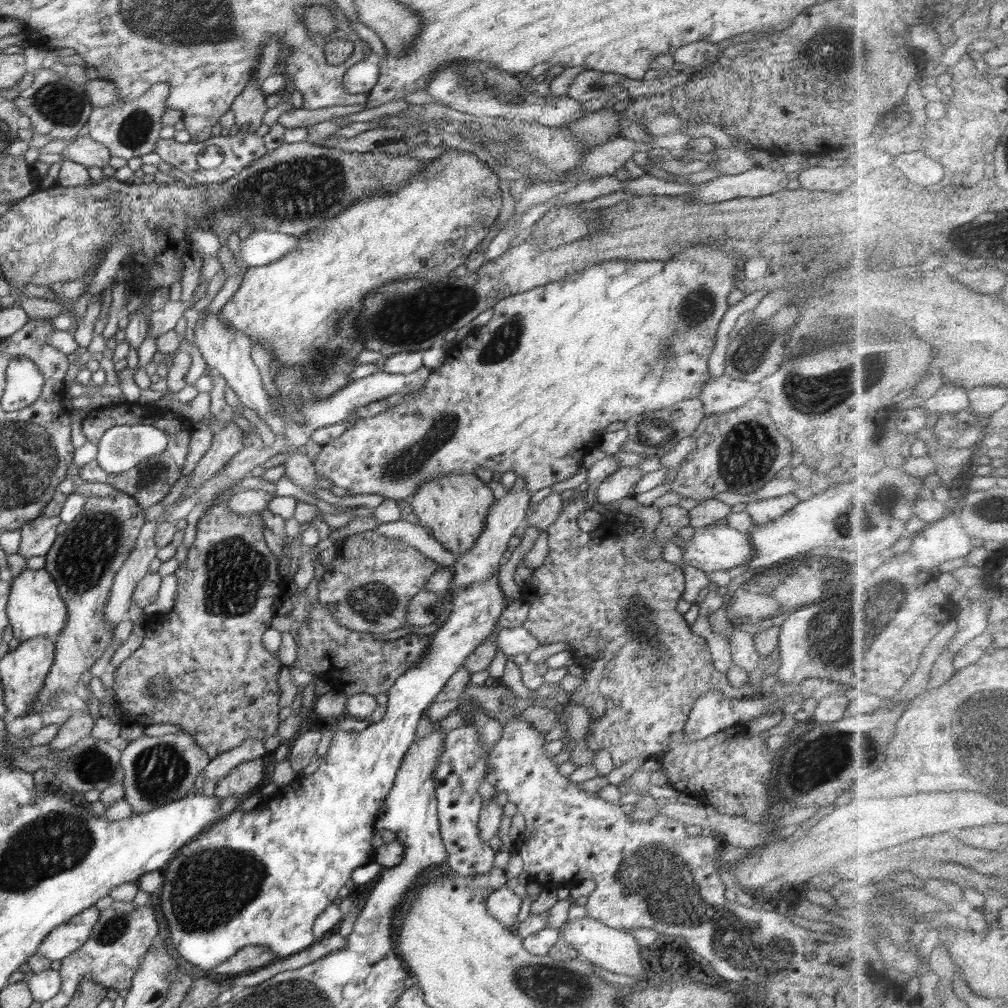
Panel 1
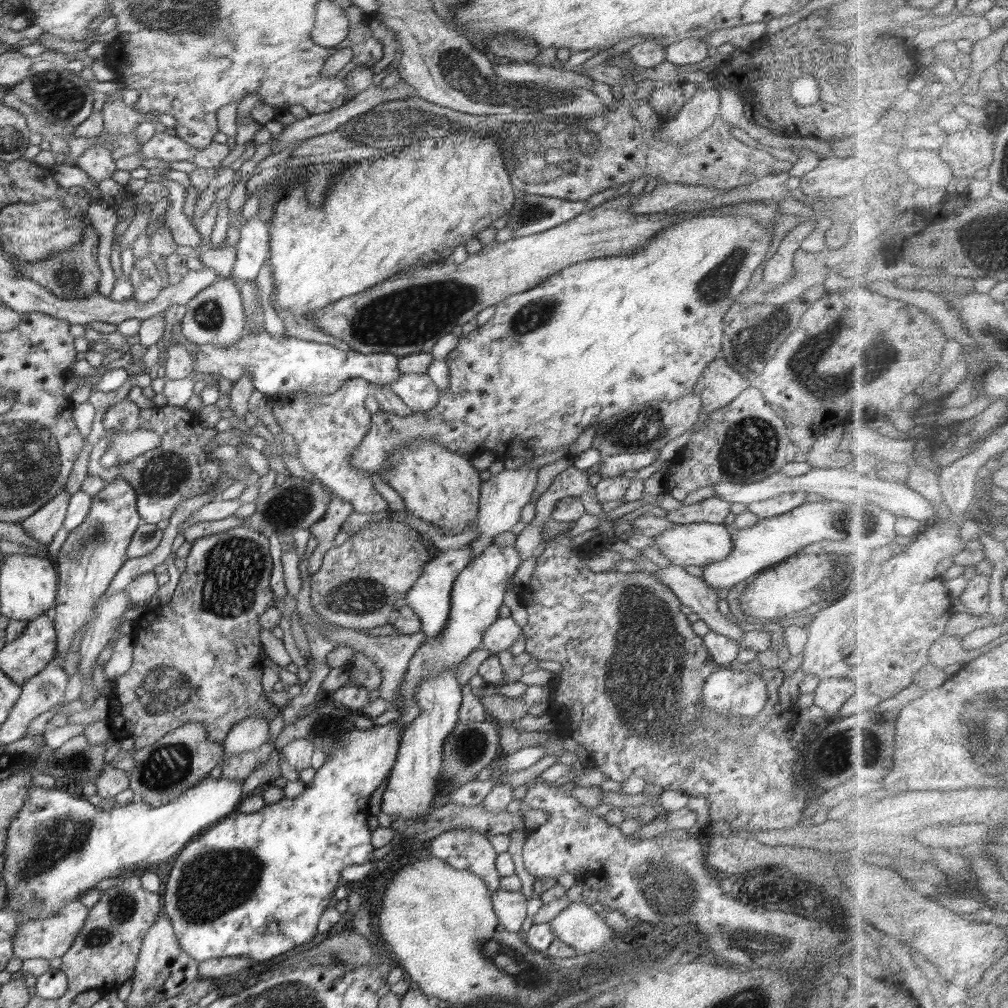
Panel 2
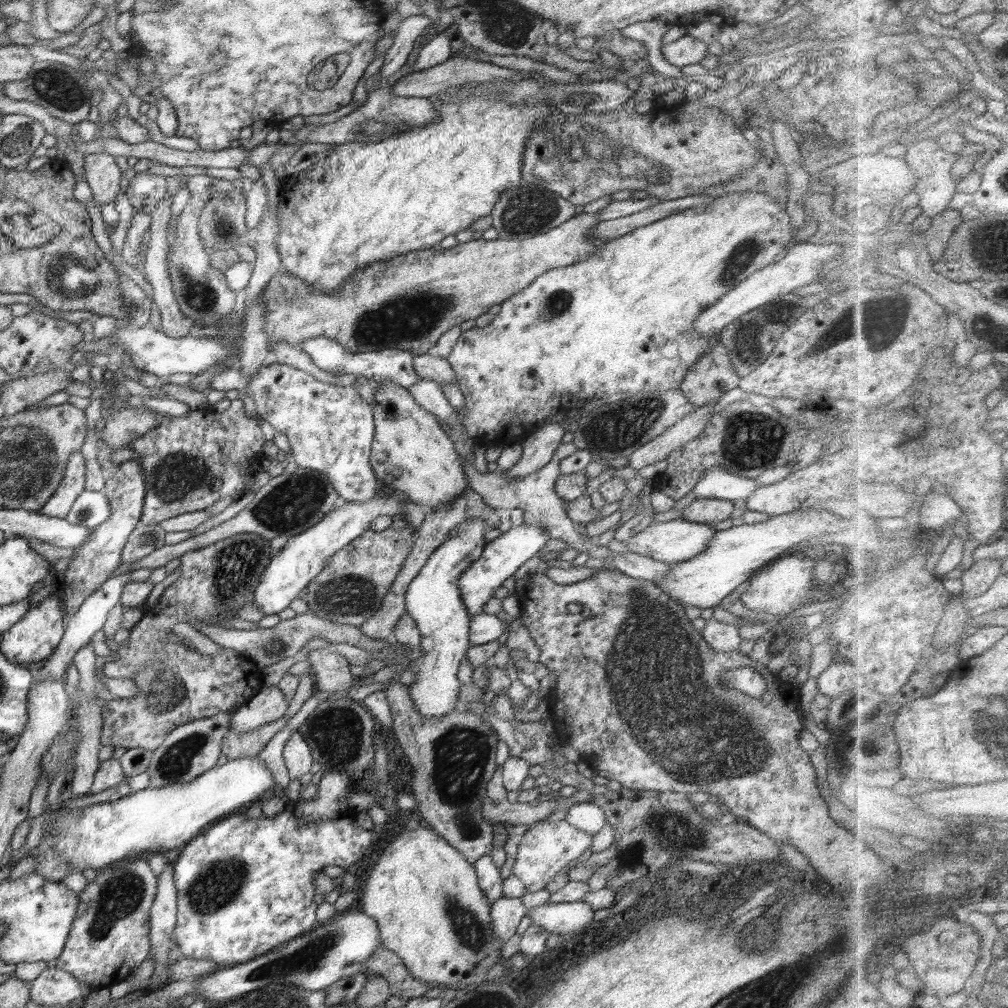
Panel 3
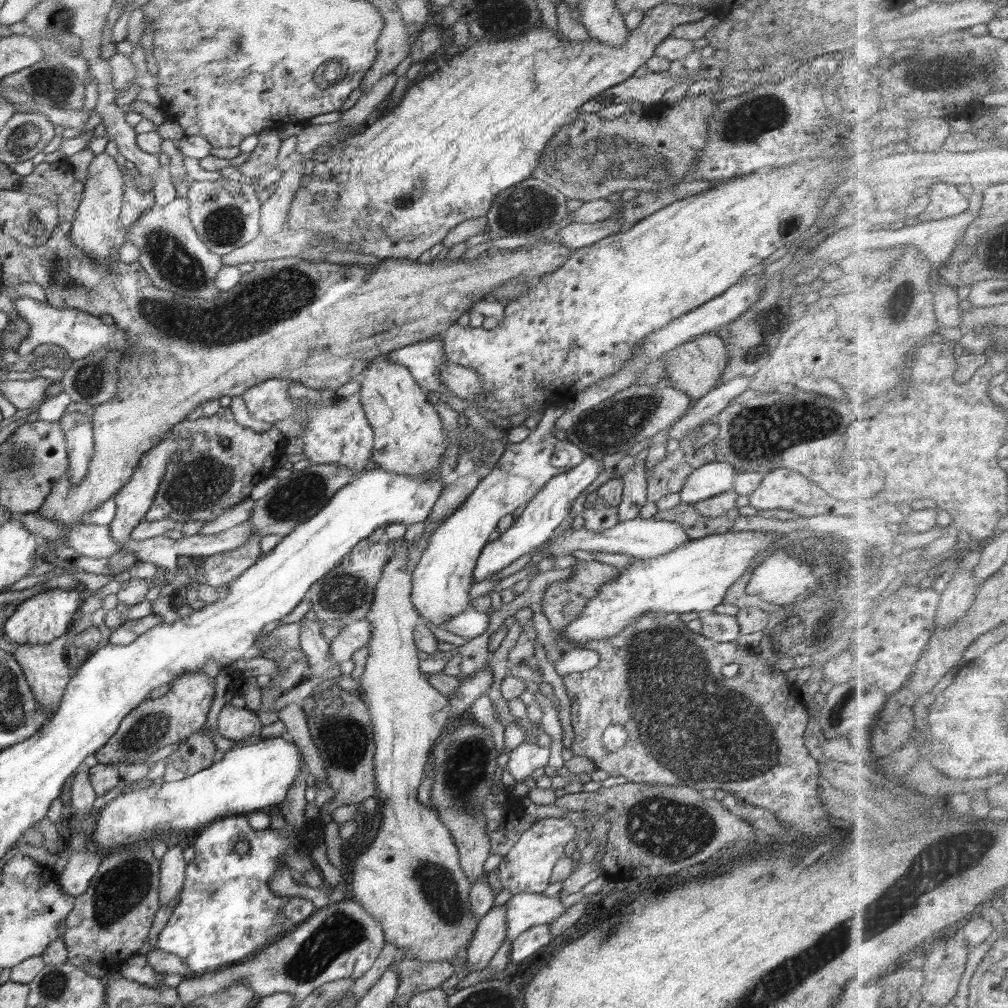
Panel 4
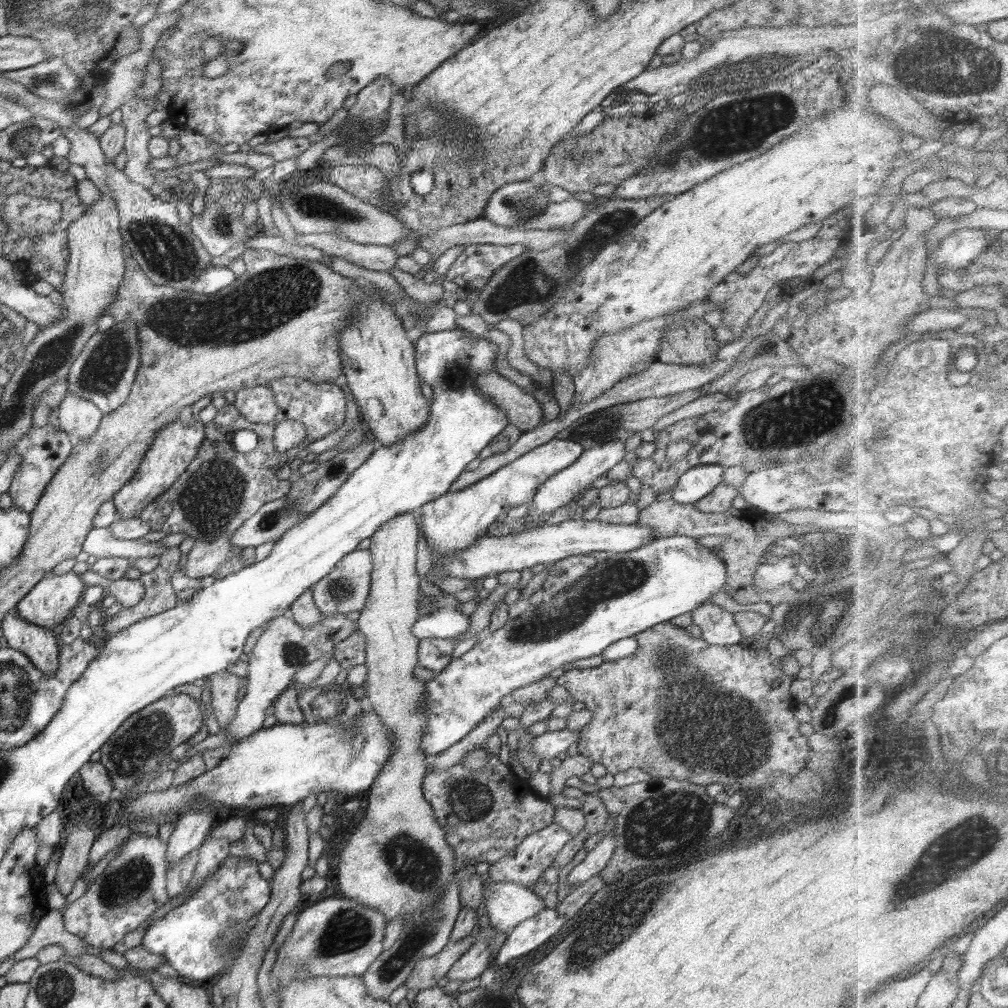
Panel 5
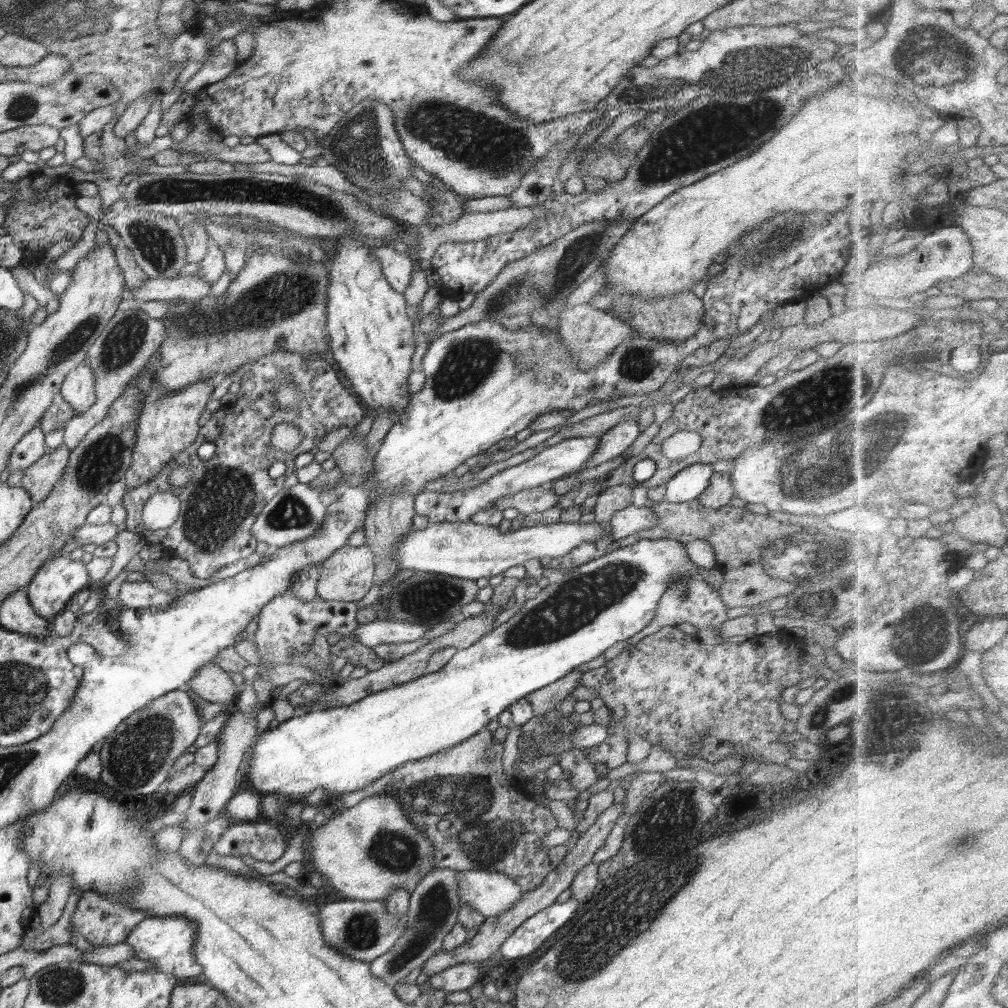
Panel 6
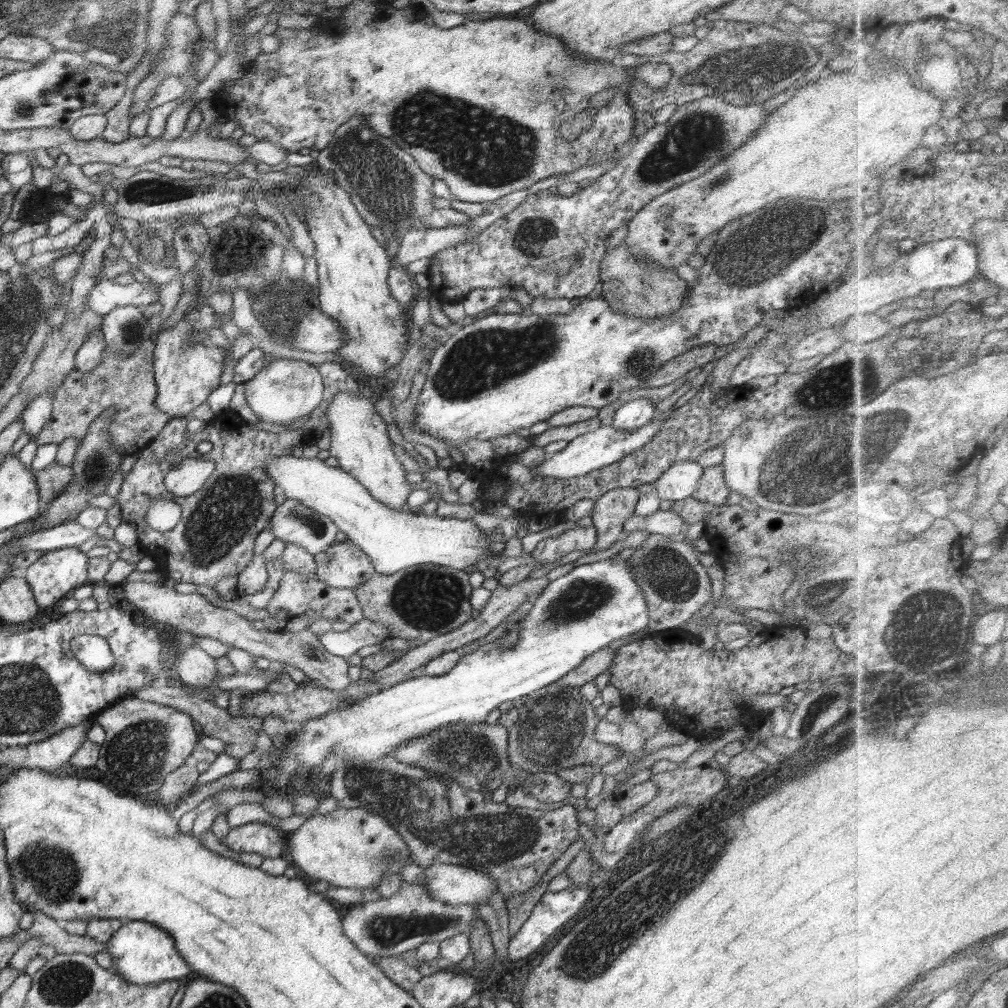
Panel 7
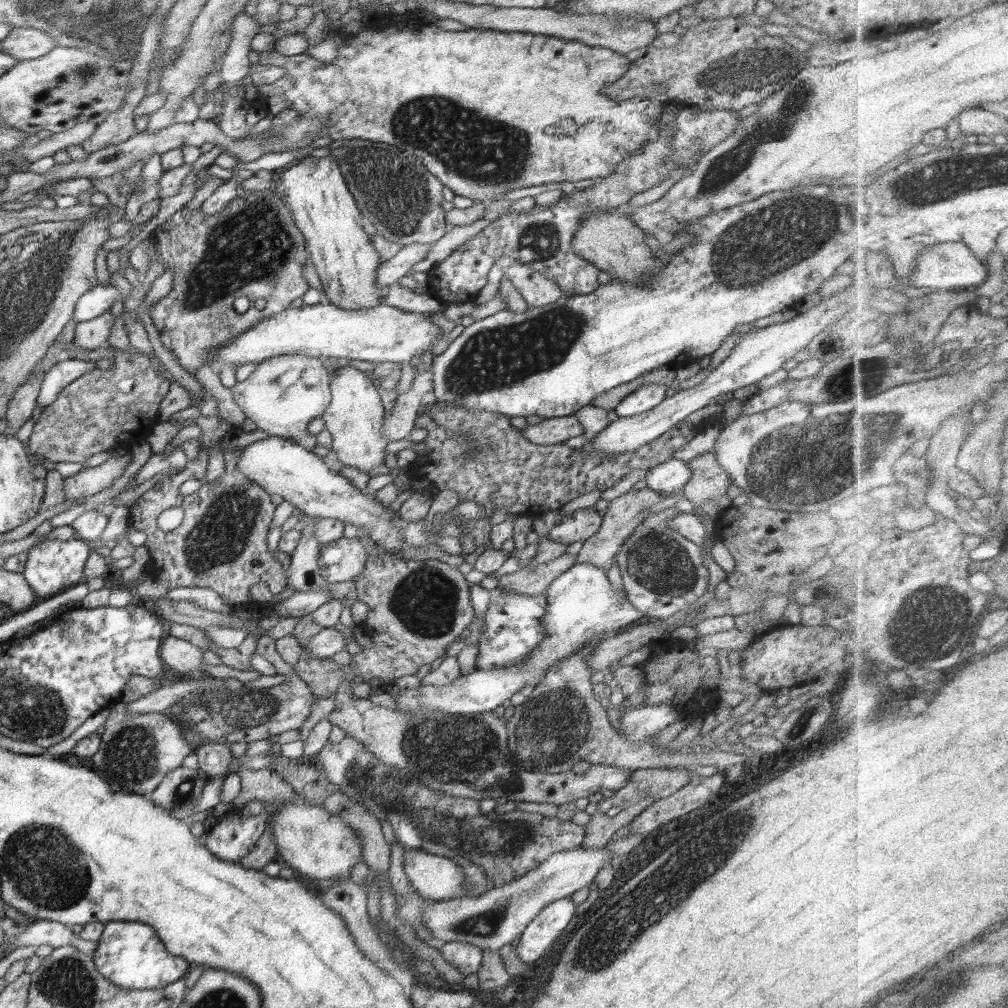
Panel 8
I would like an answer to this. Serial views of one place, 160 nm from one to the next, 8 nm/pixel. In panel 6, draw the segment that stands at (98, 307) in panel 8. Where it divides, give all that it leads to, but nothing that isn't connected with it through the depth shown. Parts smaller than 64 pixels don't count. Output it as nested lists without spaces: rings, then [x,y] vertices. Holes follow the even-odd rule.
[[[180,275],[173,279],[149,278],[139,288],[129,289],[136,301],[195,301],[209,296],[213,284],[206,281],[198,275]]]

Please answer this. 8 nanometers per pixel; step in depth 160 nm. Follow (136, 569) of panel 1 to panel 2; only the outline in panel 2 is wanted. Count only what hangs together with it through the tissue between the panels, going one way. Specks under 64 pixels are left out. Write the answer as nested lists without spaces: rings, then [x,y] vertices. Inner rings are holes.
[[[125,590],[106,597],[97,606],[97,617],[82,638],[79,646],[81,661],[78,673],[86,678],[82,683],[82,695],[80,697],[85,702],[85,708],[90,707],[97,699],[96,689],[92,685],[91,666],[97,660],[100,652],[106,649],[110,643],[112,635],[118,630],[118,622],[122,618],[122,614],[129,608],[129,596]]]

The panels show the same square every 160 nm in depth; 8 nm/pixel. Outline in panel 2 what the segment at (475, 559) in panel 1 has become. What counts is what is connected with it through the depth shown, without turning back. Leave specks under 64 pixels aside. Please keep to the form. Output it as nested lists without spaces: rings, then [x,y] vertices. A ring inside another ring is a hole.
[[[526,460],[522,465],[515,467],[514,470],[506,470],[491,476],[488,481],[482,481],[480,484],[480,501],[478,501],[478,517],[476,524],[480,529],[480,536],[473,542],[474,554],[472,561],[478,555],[482,555],[488,547],[494,545],[494,539],[504,532],[511,532],[512,528],[520,521],[522,509],[532,500],[532,492],[534,492],[537,484],[536,477],[538,473],[536,469],[528,469],[528,465],[532,460]]]

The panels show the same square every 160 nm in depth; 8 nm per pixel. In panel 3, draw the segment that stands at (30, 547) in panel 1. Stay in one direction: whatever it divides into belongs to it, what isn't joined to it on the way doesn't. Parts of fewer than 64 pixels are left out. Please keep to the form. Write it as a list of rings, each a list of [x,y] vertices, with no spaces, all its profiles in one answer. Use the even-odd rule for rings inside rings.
[[[80,451],[75,452],[69,458],[58,489],[54,491],[52,498],[38,512],[48,517],[66,519],[76,498],[82,494],[82,491],[86,490],[86,467],[85,456]]]

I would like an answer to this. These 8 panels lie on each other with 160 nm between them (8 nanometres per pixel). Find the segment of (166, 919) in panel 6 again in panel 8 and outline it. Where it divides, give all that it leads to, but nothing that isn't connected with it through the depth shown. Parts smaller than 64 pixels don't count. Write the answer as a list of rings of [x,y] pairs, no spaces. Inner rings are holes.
[[[108,921],[92,956],[95,968],[116,986],[128,990],[154,990],[169,986],[188,975],[192,966],[182,957],[172,956],[156,931],[143,922]]]

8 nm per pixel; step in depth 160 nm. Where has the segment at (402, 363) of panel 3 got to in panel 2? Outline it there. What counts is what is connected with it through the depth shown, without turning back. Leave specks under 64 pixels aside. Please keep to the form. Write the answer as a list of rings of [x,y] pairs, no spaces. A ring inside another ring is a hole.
[[[267,331],[257,335],[244,335],[232,346],[216,346],[215,344],[197,344],[198,353],[192,351],[194,364],[192,374],[203,372],[208,375],[219,375],[233,383],[243,372],[249,372],[253,388],[264,395],[276,396],[289,392],[319,392],[334,394],[345,381],[363,378],[374,385],[386,385],[398,380],[399,357],[390,353],[368,353],[358,351],[342,351],[326,343],[316,343],[295,337],[276,339]]]

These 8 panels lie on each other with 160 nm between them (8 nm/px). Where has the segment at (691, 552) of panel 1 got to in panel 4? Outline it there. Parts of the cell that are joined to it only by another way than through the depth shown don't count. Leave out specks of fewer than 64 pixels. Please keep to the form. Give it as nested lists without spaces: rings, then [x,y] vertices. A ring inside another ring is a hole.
[[[638,517],[635,520],[619,522],[619,524],[600,533],[588,531],[584,526],[580,530],[572,530],[571,527],[557,538],[554,538],[554,536],[548,538],[548,541],[542,547],[538,547],[531,555],[534,556],[540,551],[544,558],[553,558],[555,560],[563,556],[572,556],[572,552],[582,550],[588,553],[624,554],[634,560],[650,559],[669,554],[671,550],[676,550],[690,540],[684,528],[680,524],[676,524],[676,522],[663,522],[653,518],[642,520]]]

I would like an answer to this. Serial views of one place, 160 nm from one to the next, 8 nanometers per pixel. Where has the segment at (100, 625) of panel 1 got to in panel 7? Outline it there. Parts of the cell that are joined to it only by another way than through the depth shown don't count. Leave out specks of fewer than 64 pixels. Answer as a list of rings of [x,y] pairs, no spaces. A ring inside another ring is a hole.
[[[183,318],[180,322],[158,331],[154,349],[154,380],[157,388],[157,393],[154,399],[154,404],[165,412],[170,419],[188,418],[191,417],[191,412],[194,408],[198,408],[203,402],[207,402],[207,398],[215,392],[219,387],[224,372],[225,352],[221,347],[215,347],[208,344],[191,344],[189,340],[189,332],[194,329],[194,324],[197,321],[188,321]]]

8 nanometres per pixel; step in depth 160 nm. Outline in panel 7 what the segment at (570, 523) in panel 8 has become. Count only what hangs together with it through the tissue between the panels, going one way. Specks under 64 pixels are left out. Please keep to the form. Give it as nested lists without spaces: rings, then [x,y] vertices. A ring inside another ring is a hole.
[[[593,525],[585,528],[576,526],[556,538],[542,540],[530,557],[544,564],[554,563],[574,551],[592,551],[592,548],[596,547],[596,542],[597,533]]]

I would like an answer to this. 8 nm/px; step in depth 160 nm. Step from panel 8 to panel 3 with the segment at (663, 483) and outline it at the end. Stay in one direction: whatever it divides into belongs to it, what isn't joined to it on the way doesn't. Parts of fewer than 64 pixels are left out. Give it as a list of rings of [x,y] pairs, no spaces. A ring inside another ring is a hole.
[[[715,466],[704,471],[702,478],[691,492],[696,499],[728,500],[734,503],[737,500],[747,501],[748,497],[756,490],[754,479],[742,478]]]

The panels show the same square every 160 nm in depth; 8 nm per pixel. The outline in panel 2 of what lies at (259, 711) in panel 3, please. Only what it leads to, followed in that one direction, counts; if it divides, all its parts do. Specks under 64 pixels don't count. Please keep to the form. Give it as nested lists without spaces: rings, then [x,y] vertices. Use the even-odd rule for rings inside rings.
[[[257,714],[256,716],[245,718],[234,726],[221,743],[224,752],[218,762],[218,766],[222,766],[223,762],[233,754],[252,752],[260,748],[269,739],[268,732],[270,730],[268,724],[268,720]]]

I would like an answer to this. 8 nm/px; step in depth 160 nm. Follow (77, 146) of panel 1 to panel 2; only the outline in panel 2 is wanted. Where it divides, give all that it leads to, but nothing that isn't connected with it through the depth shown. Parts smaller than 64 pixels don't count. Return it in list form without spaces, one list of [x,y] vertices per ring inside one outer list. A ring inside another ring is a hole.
[[[90,146],[78,156],[76,167],[82,169],[92,180],[100,182],[103,178],[112,177],[117,170],[115,161],[110,150],[102,146]]]

